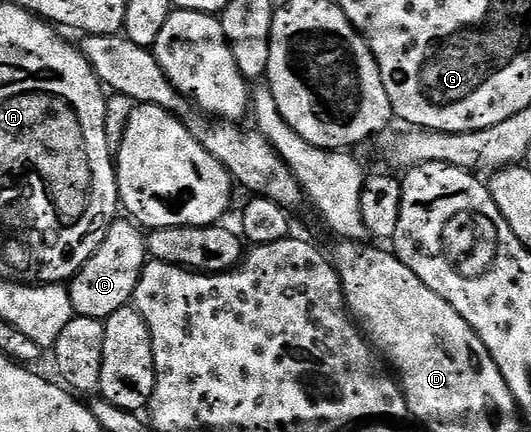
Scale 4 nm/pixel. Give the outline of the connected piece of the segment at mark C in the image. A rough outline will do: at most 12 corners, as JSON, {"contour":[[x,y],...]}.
{"contour":[[117,218],[67,285],[73,313],[107,320],[131,301],[145,233]]}

